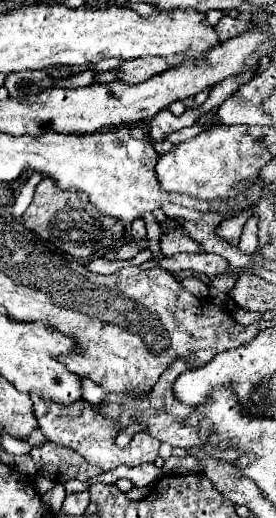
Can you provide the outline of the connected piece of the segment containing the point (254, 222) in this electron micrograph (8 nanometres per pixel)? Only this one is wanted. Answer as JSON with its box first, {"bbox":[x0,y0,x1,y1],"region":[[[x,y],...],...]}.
{"bbox":[238,217,258,255],"region":[[[250,217],[250,219],[246,221],[238,247],[240,247],[240,251],[246,253],[246,255],[250,255],[250,253],[256,251],[256,247],[258,247],[258,217]]]}

